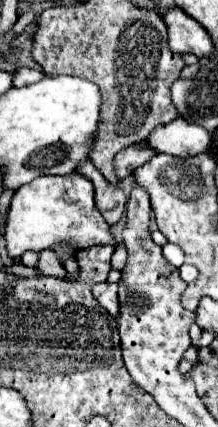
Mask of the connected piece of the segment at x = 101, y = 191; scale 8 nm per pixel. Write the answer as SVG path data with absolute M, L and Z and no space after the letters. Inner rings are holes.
M89 158L83 160L83 164L79 164L77 172L83 174L83 176L87 176L93 182L93 186L95 186L95 206L101 212L101 216L105 218L105 222L109 226L117 224L119 218L121 218L121 214L125 212L125 202L127 202L125 192L119 186L109 184L97 172L97 168L93 166L93 162Z

